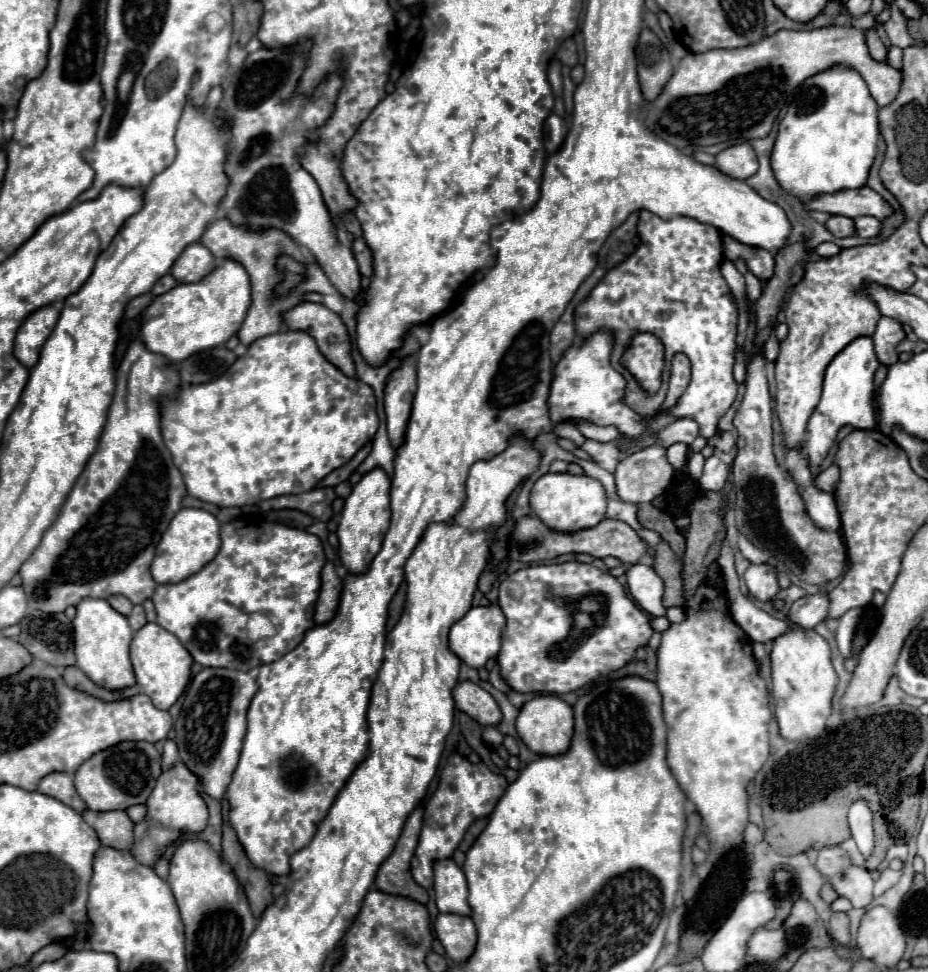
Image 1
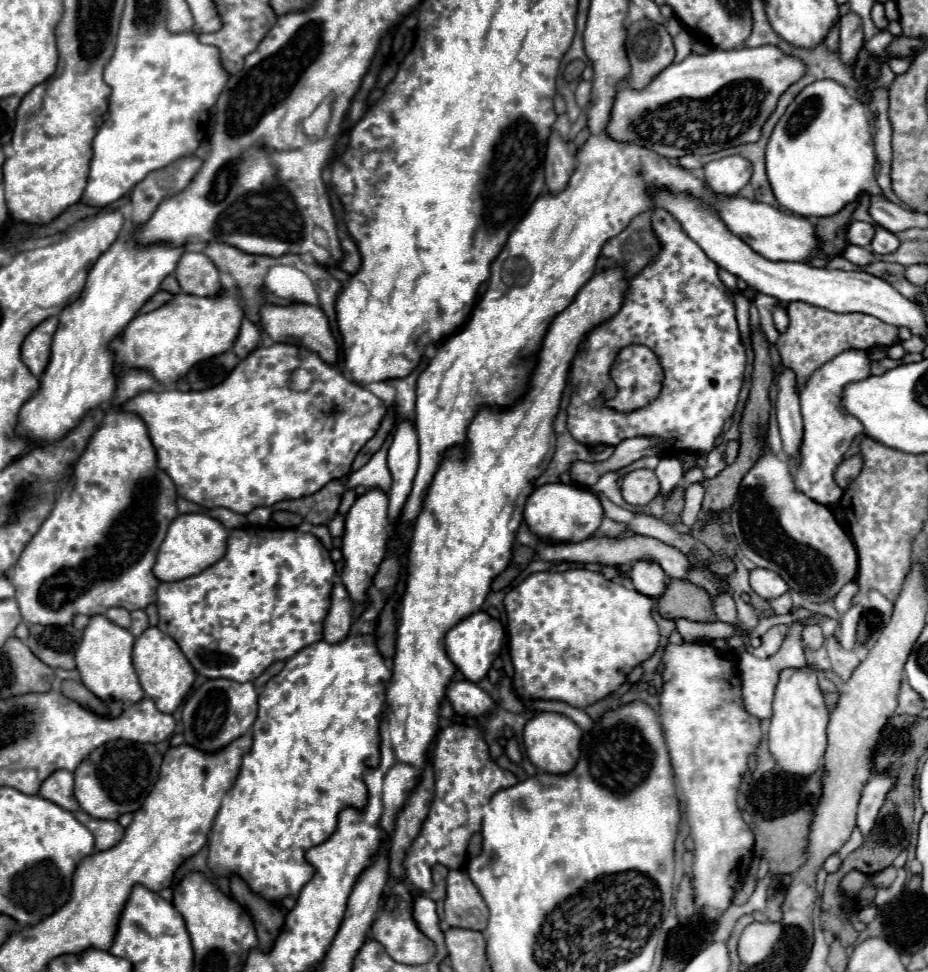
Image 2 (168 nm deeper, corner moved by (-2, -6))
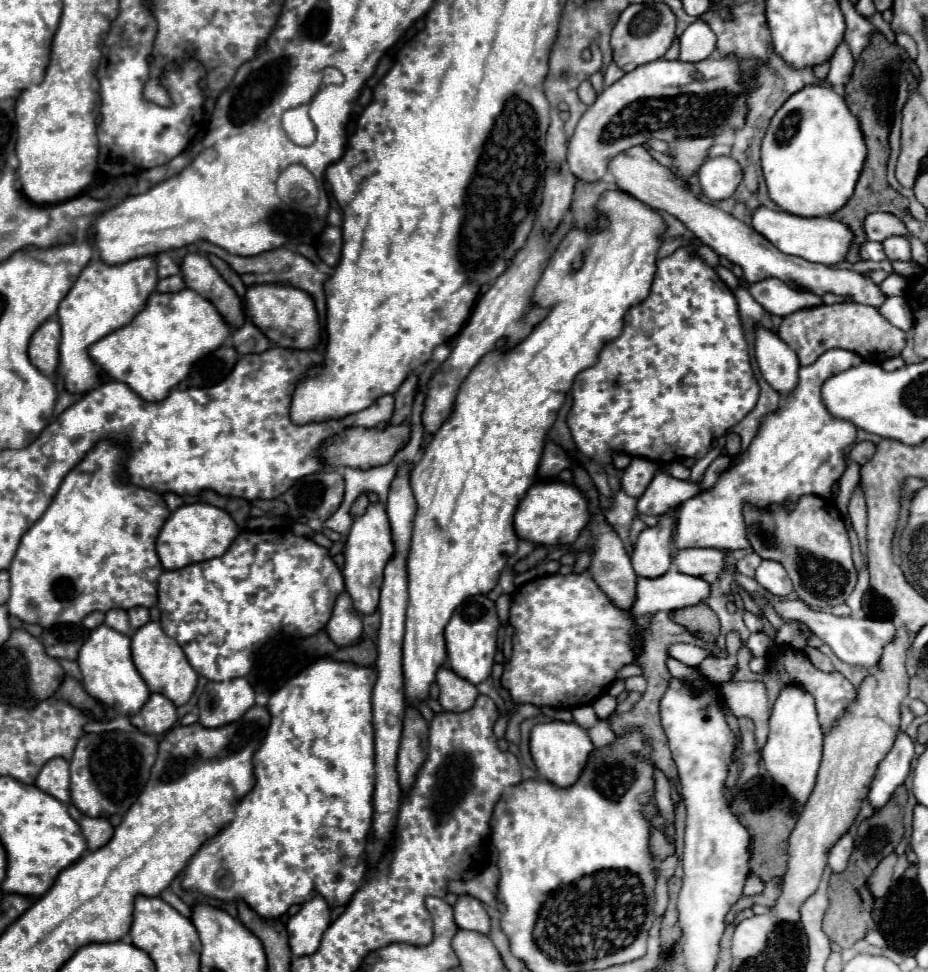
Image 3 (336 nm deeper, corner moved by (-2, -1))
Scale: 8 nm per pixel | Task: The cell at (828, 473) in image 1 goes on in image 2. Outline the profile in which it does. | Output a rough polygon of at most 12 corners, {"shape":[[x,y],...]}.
{"shape":[[852,455],[836,471],[836,483],[842,489],[858,477],[864,459]]}

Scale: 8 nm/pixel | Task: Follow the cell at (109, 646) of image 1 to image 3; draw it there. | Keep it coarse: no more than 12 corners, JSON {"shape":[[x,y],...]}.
{"shape":[[106,624],[78,652],[84,690],[136,714],[150,696],[130,636]]}

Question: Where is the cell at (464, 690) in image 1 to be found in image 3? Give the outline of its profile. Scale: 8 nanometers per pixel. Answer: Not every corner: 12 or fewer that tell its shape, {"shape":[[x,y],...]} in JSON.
{"shape":[[450,668],[436,674],[440,704],[464,712],[476,704],[478,690]]}

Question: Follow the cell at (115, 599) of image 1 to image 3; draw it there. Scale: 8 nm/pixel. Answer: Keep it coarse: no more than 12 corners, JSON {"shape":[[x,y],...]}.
{"shape":[[120,608],[108,610],[104,624],[110,628],[132,634],[128,614]]}

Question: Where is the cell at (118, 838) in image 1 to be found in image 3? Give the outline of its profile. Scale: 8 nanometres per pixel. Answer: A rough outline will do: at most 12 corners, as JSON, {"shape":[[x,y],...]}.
{"shape":[[74,804],[68,812],[80,824],[90,850],[102,848],[114,828],[106,818],[90,818]]}

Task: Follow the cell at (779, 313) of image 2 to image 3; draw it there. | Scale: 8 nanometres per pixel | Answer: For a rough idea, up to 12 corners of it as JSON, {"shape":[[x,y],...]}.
{"shape":[[776,278],[748,290],[766,312],[788,316],[822,304],[812,292],[790,290]]}

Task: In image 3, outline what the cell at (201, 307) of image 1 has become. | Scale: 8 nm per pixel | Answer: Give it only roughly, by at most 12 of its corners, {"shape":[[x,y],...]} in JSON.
{"shape":[[190,288],[154,292],[90,358],[164,400],[232,328]]}

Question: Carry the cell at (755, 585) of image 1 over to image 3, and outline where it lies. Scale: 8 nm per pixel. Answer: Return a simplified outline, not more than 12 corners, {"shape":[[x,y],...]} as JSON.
{"shape":[[762,560],[754,578],[774,596],[792,592],[782,564]]}

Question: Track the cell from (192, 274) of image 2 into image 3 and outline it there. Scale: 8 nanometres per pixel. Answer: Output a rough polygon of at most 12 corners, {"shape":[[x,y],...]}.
{"shape":[[186,254],[190,290],[210,300],[230,326],[242,326],[240,298],[204,254]]}

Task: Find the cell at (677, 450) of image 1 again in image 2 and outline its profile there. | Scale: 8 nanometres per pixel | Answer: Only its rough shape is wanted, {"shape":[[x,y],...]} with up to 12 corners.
{"shape":[[662,457],[654,471],[668,497],[684,477],[682,463]]}

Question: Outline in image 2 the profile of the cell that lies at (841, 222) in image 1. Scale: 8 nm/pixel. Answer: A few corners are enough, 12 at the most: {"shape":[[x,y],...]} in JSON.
{"shape":[[864,221],[848,225],[848,243],[868,247],[874,225]]}

